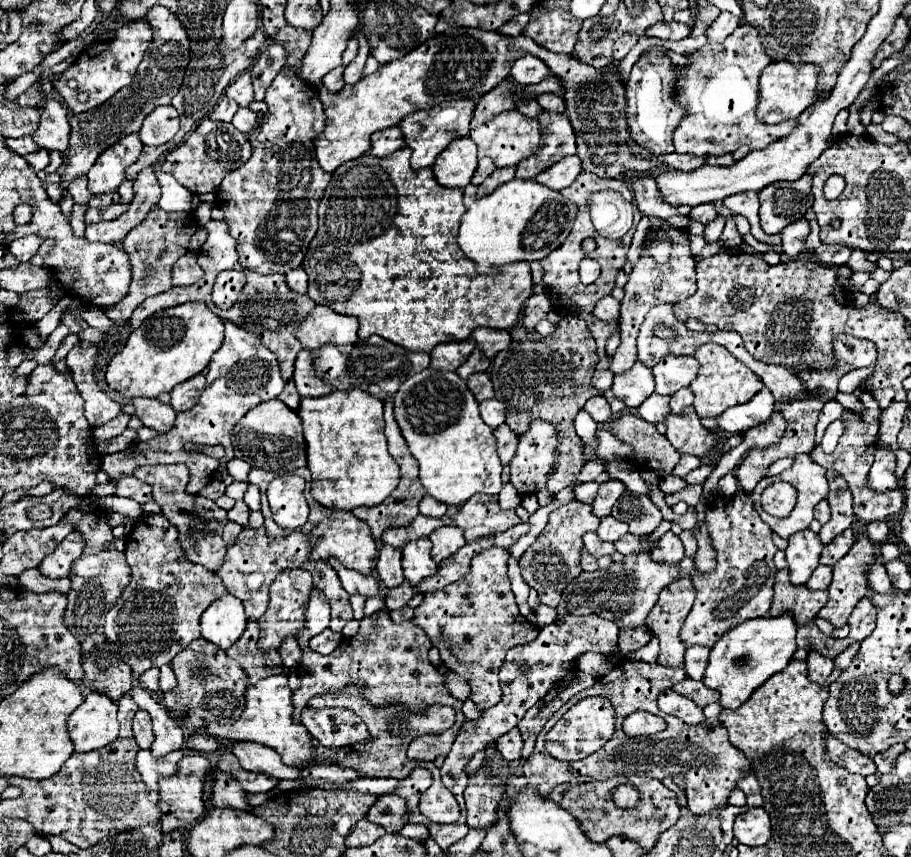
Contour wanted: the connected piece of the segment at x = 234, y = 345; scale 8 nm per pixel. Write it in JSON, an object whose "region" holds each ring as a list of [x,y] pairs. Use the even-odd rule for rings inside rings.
{"region":[[[228,320],[224,324],[226,324],[224,344],[214,352],[212,362],[208,364],[206,388],[198,404],[186,412],[178,412],[176,424],[170,432],[158,434],[150,442],[136,442],[132,444],[132,448],[128,446],[122,452],[102,456],[102,470],[110,478],[118,478],[120,474],[132,474],[142,464],[184,464],[190,470],[190,482],[186,486],[186,492],[198,494],[216,476],[220,464],[226,464],[234,458],[232,428],[248,410],[266,400],[274,400],[282,392],[284,380],[280,376],[278,358],[266,346],[262,346],[258,336],[242,330],[240,326]],[[186,442],[222,444],[226,448],[226,456],[222,460],[216,460],[204,456],[202,452],[186,452],[182,450],[182,444]]]}

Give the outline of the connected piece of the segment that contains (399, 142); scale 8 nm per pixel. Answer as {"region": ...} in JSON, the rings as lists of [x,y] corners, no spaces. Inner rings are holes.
{"region":[[[392,126],[392,128],[386,128],[386,130],[372,134],[372,146],[368,152],[376,158],[384,158],[384,156],[394,154],[402,146],[404,146],[404,136],[398,126]]]}

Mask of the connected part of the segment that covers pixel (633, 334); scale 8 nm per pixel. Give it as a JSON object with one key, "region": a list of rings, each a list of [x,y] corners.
{"region":[[[652,216],[650,218],[650,232],[656,232],[660,240],[668,240],[672,246],[672,256],[668,262],[660,264],[656,262],[648,252],[648,248],[644,248],[644,254],[636,260],[636,264],[632,266],[630,274],[628,274],[628,282],[624,286],[624,298],[622,298],[622,310],[620,310],[620,320],[618,320],[618,328],[620,328],[620,346],[612,356],[610,362],[610,370],[614,374],[622,374],[628,372],[634,362],[636,362],[636,338],[638,338],[638,328],[644,320],[644,316],[648,314],[648,310],[652,306],[658,304],[674,304],[678,298],[686,300],[688,296],[692,296],[696,292],[696,272],[694,272],[694,256],[690,252],[690,240],[688,240],[688,230],[680,230],[674,228],[672,224],[668,224],[666,220]]]}

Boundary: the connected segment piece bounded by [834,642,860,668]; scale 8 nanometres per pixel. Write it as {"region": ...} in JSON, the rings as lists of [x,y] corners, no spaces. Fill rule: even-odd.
{"region":[[[852,642],[836,660],[834,660],[834,664],[838,666],[838,668],[846,668],[850,662],[852,662],[852,658],[856,656],[856,650],[860,648],[860,644],[858,642]]]}

